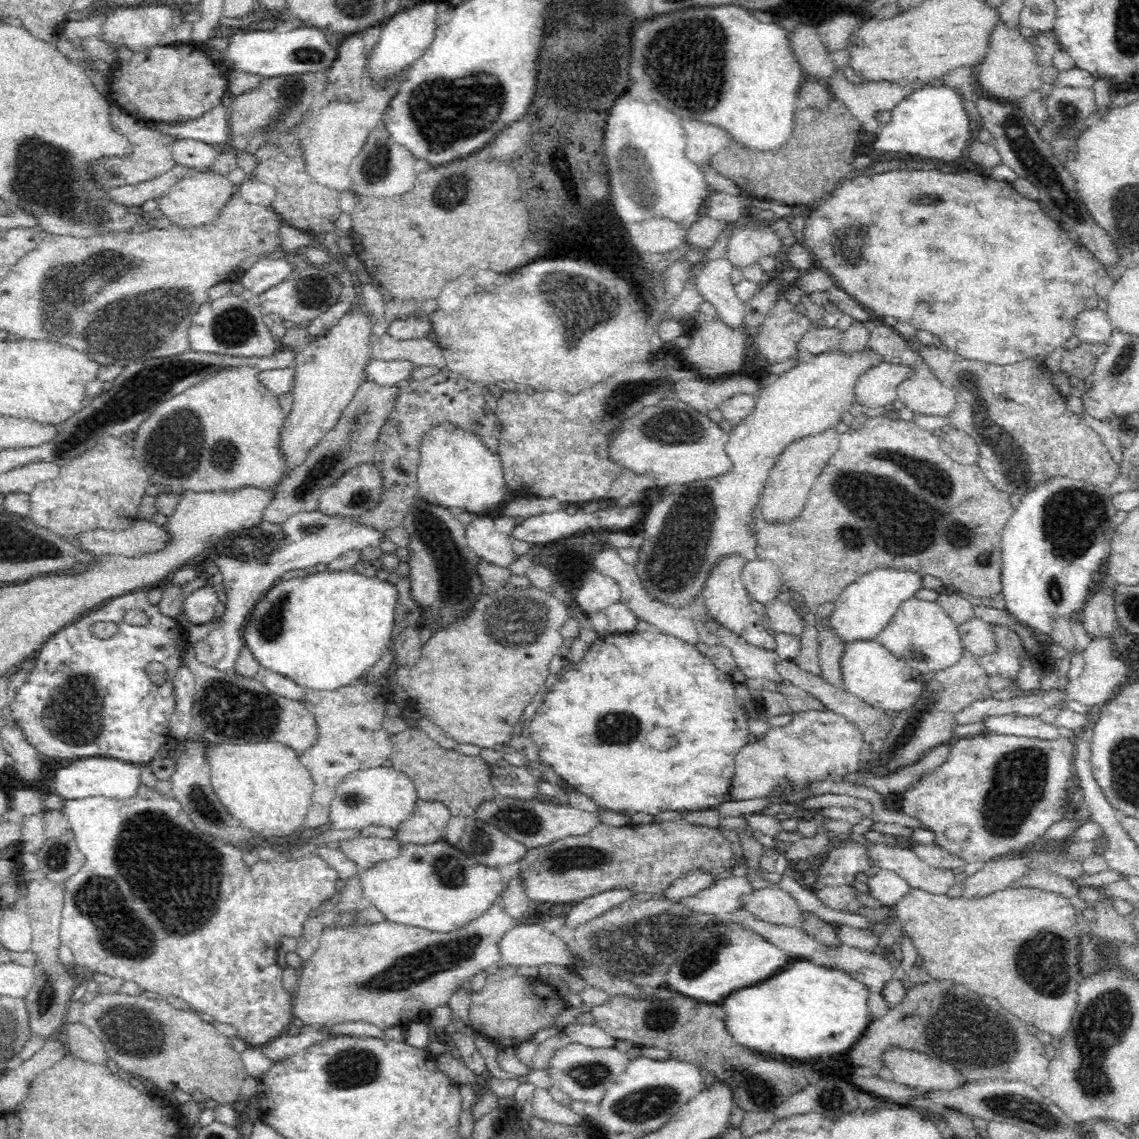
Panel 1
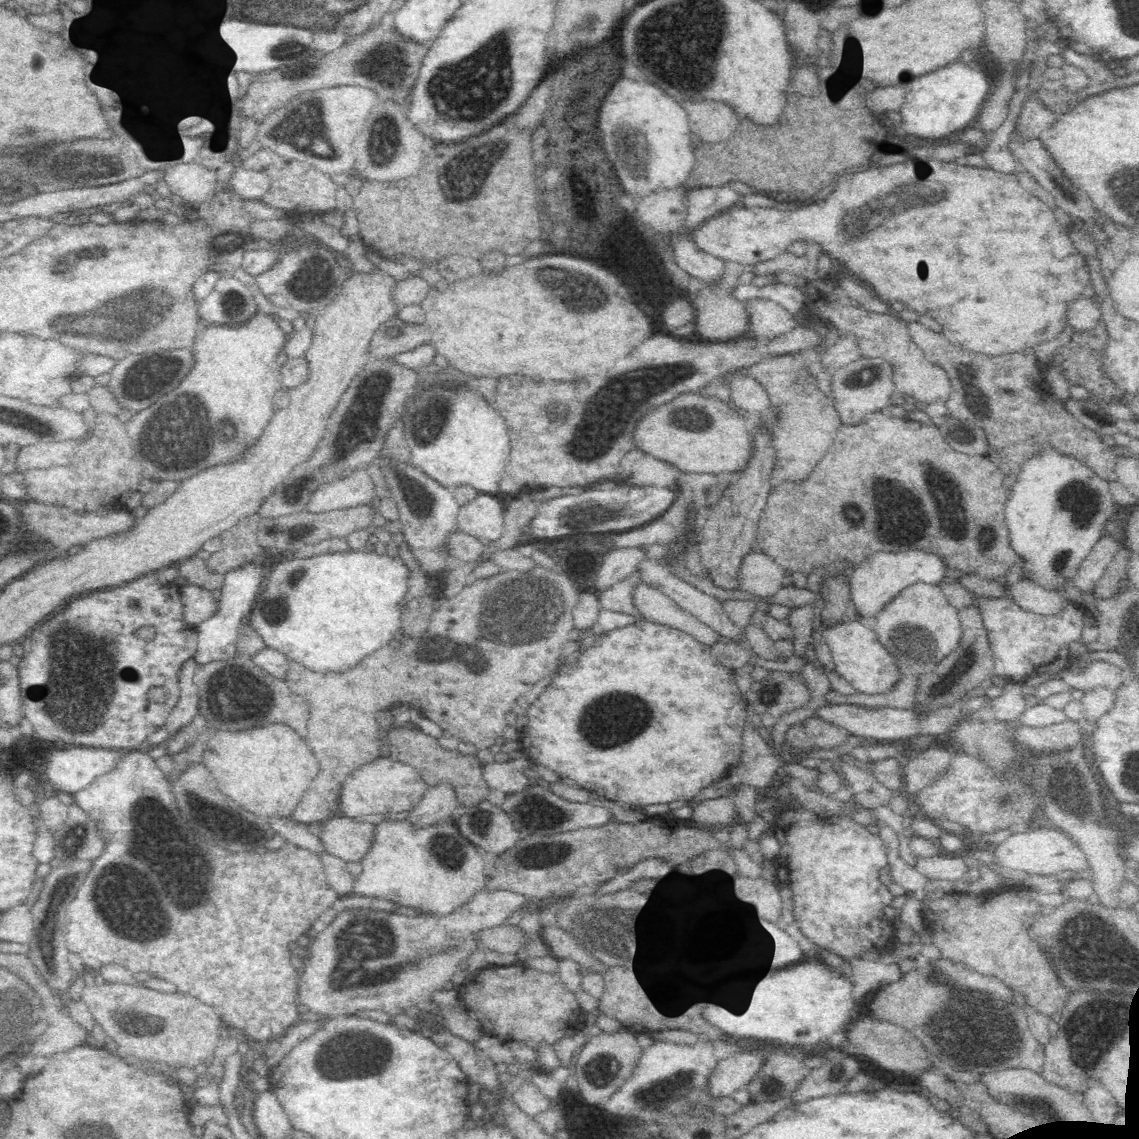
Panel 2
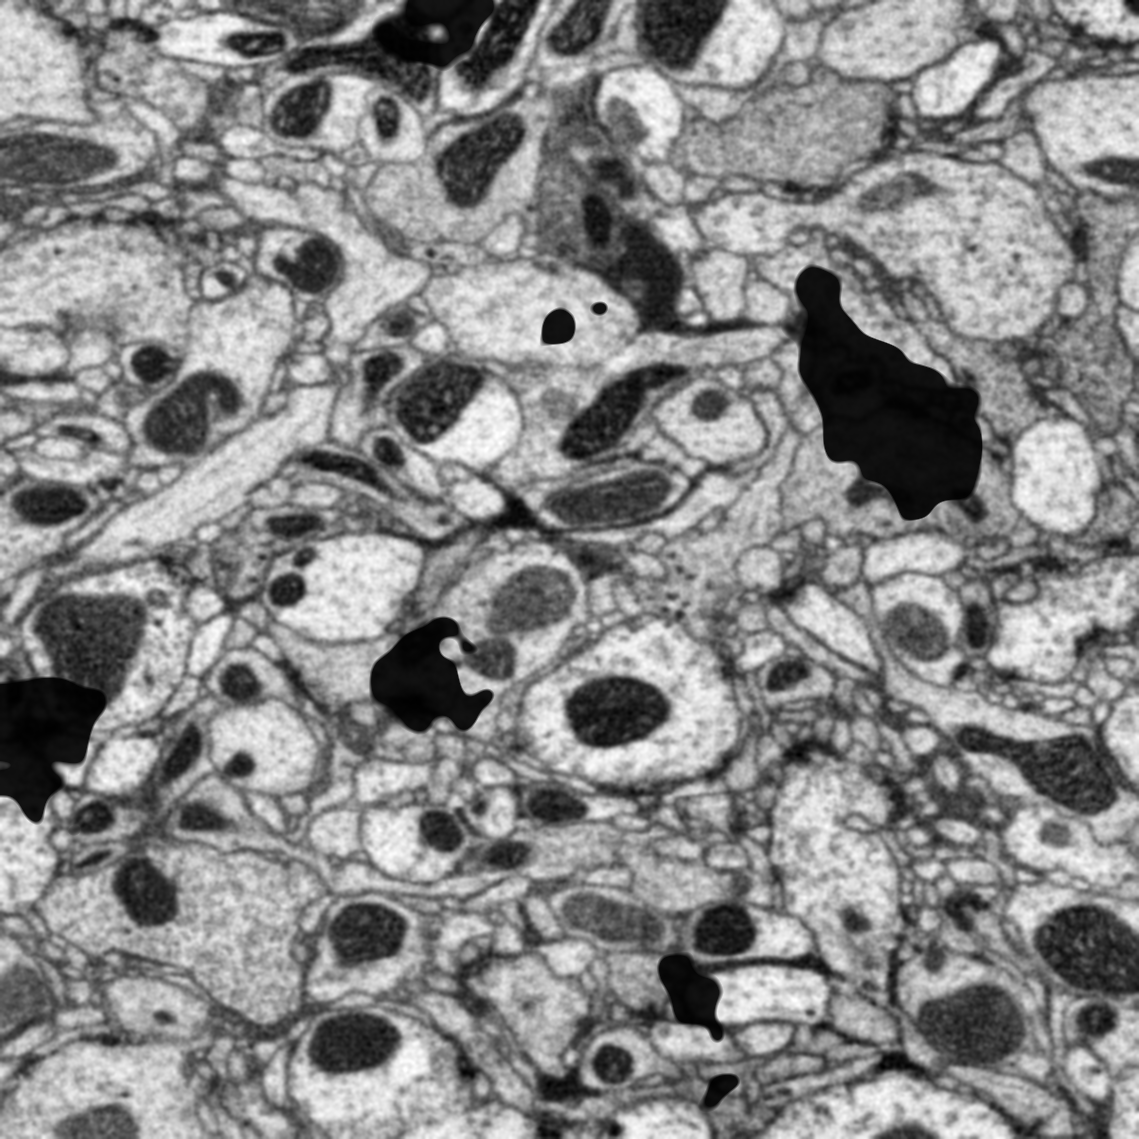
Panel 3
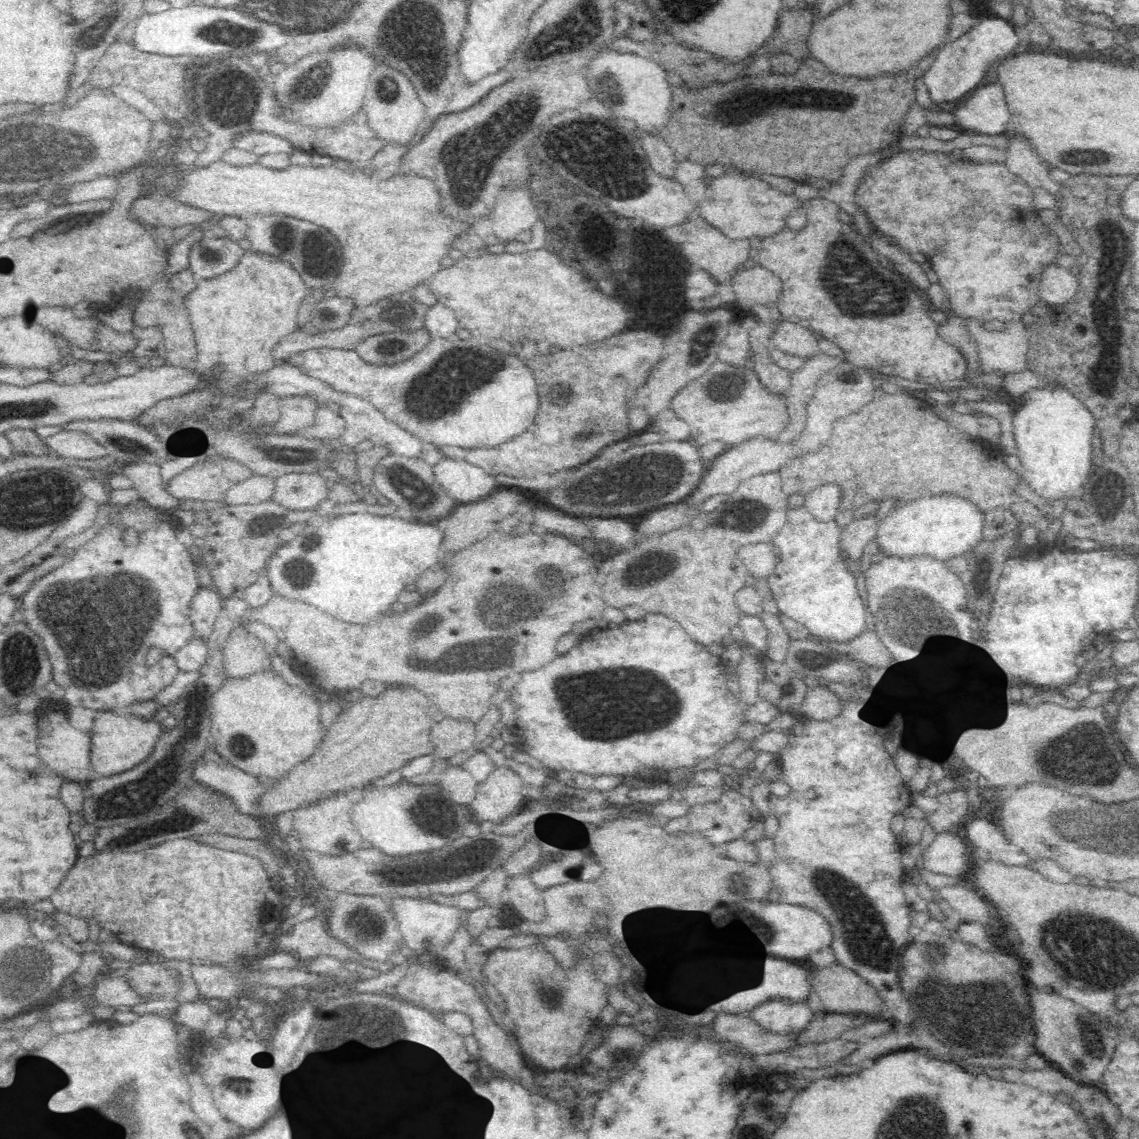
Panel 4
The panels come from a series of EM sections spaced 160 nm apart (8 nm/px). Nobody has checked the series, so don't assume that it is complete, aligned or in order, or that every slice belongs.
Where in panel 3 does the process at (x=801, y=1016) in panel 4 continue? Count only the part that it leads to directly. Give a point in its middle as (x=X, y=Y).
(x=764, y=1036)

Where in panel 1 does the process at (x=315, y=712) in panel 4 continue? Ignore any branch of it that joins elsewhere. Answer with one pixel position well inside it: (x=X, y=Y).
(x=266, y=786)

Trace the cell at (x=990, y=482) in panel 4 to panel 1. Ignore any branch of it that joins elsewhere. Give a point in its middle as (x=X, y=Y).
(x=914, y=508)

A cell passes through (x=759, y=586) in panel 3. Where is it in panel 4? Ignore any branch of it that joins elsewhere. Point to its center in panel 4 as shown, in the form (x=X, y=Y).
(x=759, y=559)

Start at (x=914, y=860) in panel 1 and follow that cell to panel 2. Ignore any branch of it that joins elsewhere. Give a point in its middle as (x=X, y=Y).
(x=949, y=868)

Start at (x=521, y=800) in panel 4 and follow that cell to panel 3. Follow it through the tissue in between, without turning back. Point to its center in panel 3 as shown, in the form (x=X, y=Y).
(x=492, y=815)

